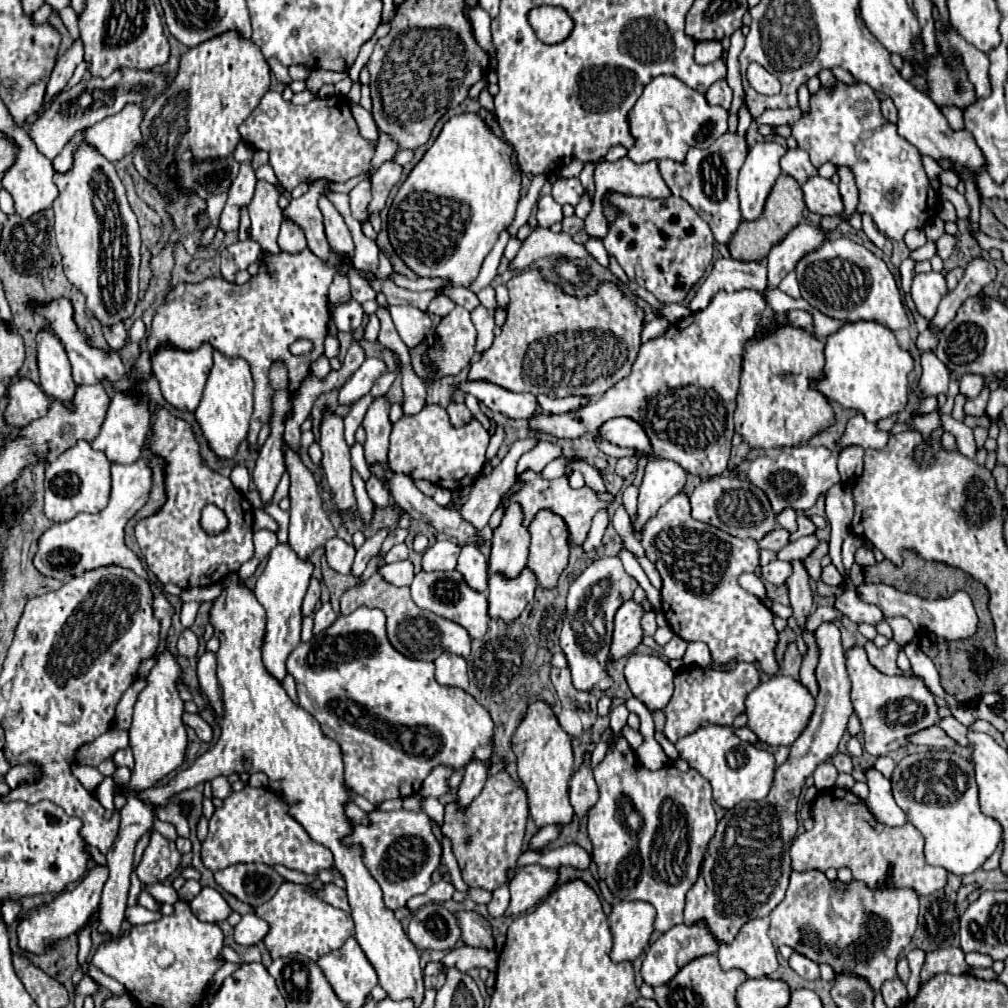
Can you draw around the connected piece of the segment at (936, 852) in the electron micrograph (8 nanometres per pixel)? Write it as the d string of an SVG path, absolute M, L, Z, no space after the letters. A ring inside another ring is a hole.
M910 755L902 759L892 775L892 793L898 803L898 807L906 813L908 821L924 835L924 857L928 865L944 867L948 873L954 875L970 875L976 869L982 867L982 863L996 851L1000 839L1002 839L1002 827L992 817L982 815L978 807L978 785L974 779L974 769L970 765L970 771L966 773L966 791L958 793L958 799L952 801L932 801L932 803L918 803L910 793L904 793L898 785L902 771L908 769L914 763L920 763L922 755Z

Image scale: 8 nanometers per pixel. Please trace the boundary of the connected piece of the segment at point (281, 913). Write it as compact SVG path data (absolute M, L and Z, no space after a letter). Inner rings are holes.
M284 883L284 887L280 887L280 891L268 903L260 905L256 913L270 925L264 943L272 959L300 953L318 961L330 951L340 949L344 945L344 939L354 935L354 923L350 913L336 909L328 903L320 903L320 899L312 899L312 895L304 891L304 885L296 883Z

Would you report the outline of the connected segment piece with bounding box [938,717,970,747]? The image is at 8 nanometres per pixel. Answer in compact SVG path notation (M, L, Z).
M944 717L944 719L940 719L938 721L938 725L946 731L946 735L948 737L952 737L958 745L962 745L962 747L970 747L970 741L968 741L968 729L962 725L962 723L958 723L954 717Z

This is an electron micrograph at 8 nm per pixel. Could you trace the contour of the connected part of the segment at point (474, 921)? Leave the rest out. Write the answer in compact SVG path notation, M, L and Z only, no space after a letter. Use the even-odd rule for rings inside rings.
M462 911L458 915L458 923L462 929L462 941L470 947L484 947L484 949L494 949L494 935L488 919L484 919L478 913L472 911Z

